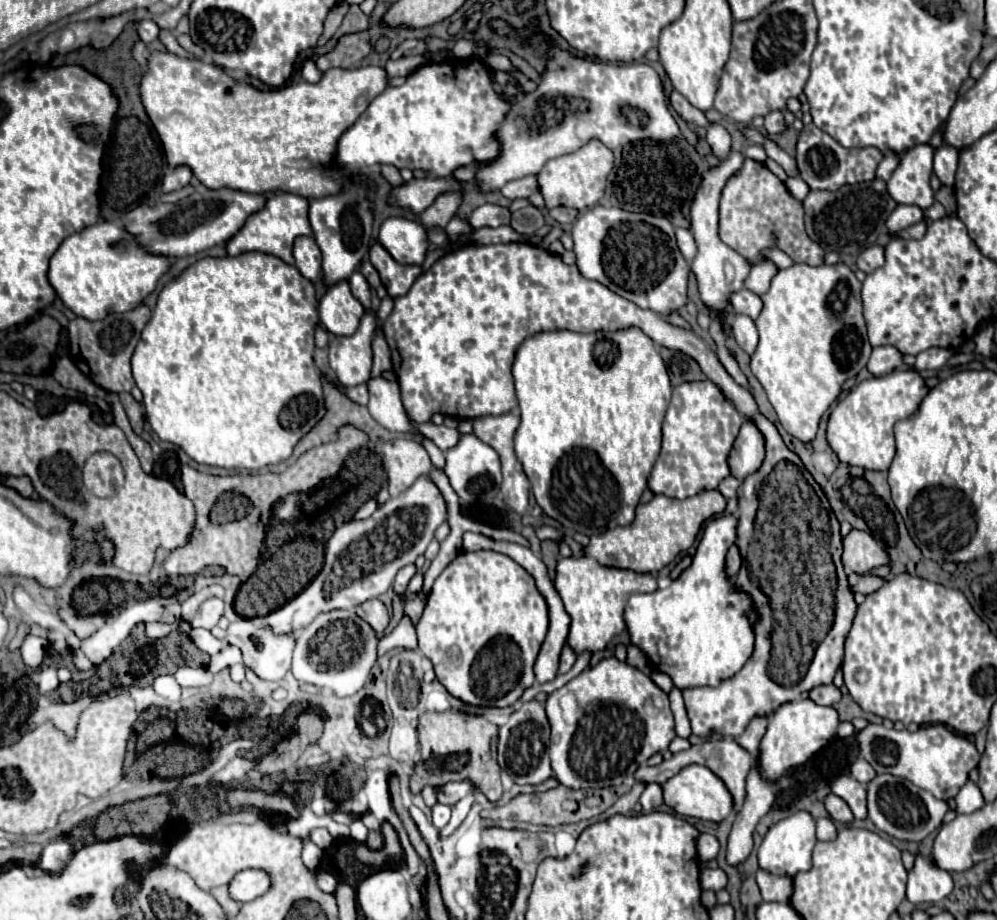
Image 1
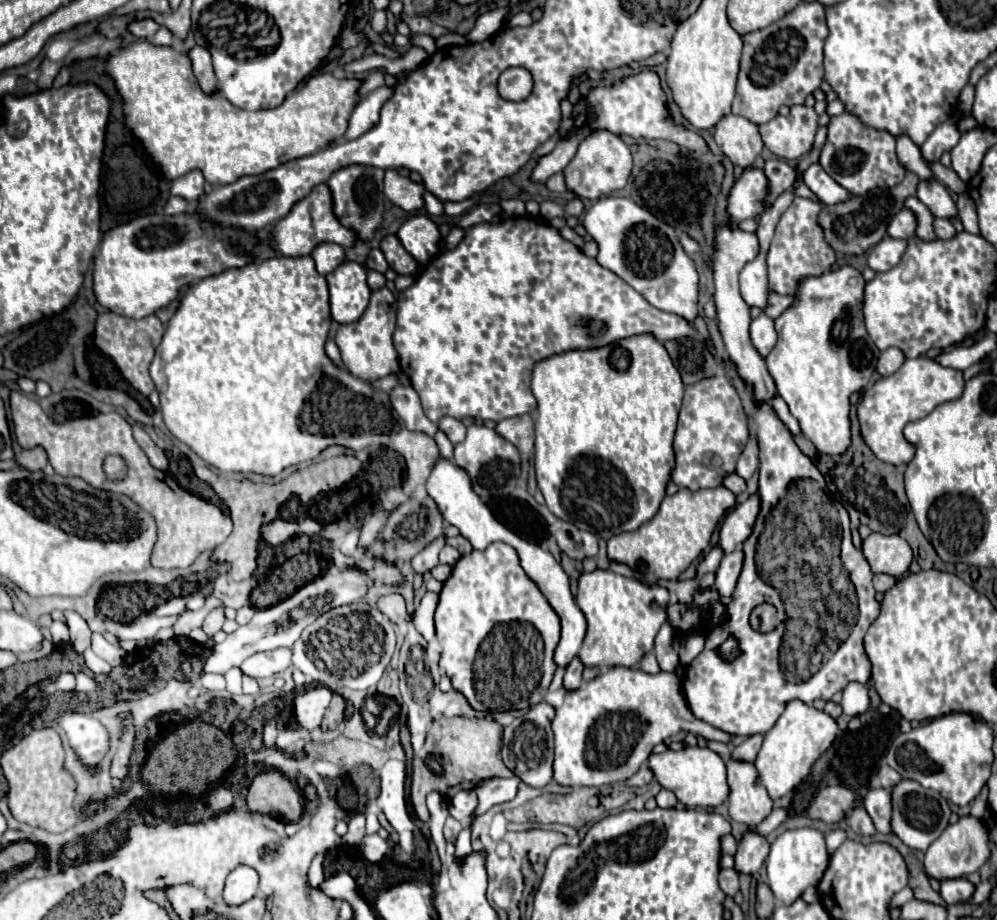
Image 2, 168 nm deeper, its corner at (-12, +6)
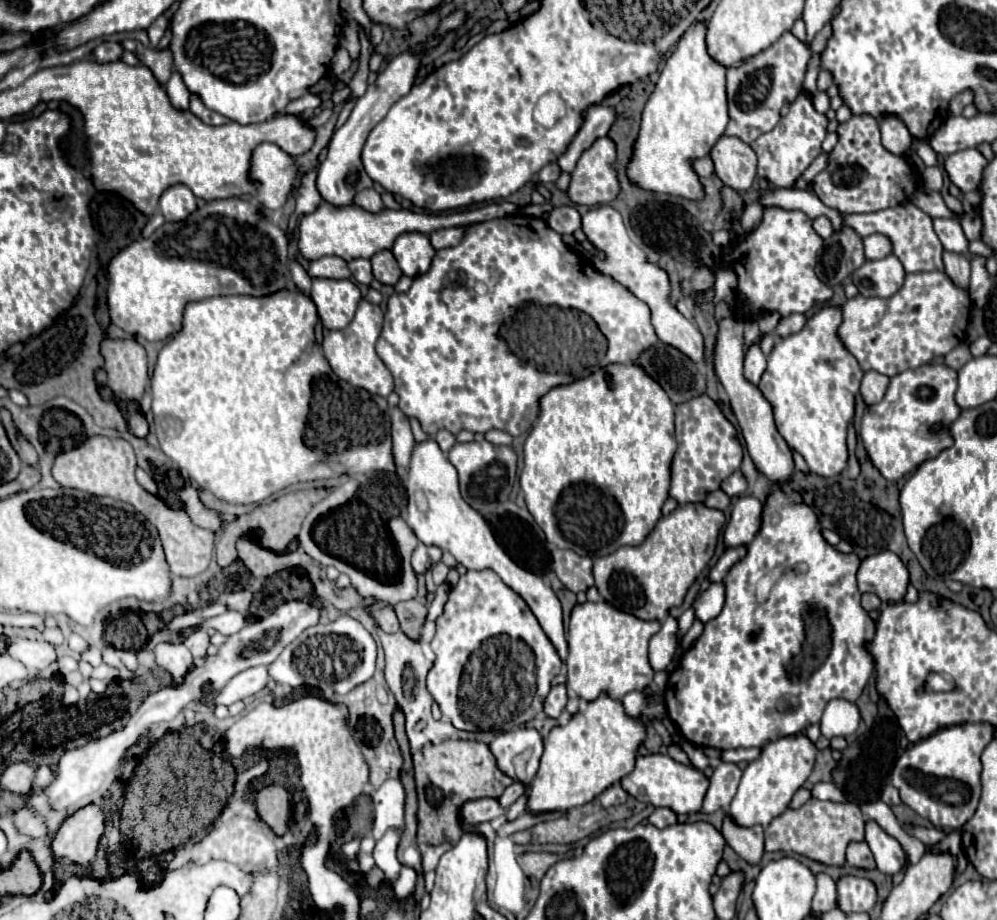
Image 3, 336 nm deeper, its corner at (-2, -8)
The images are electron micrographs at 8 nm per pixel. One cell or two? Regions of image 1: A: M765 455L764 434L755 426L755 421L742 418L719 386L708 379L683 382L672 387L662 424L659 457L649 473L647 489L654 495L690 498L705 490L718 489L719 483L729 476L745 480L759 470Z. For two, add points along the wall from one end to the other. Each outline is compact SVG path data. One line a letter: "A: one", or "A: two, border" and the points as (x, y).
A: two, border (742, 418), (736, 438), (727, 456), (727, 464), (732, 475)

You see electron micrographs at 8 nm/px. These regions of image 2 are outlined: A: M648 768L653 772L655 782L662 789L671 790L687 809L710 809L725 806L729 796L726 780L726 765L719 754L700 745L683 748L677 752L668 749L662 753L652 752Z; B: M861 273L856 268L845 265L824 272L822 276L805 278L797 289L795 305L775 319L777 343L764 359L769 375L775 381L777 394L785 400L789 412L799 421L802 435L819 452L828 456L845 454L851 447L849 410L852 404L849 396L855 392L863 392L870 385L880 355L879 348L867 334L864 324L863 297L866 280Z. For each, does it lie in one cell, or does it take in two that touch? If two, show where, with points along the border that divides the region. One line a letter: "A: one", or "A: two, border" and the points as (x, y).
A: one
B: one

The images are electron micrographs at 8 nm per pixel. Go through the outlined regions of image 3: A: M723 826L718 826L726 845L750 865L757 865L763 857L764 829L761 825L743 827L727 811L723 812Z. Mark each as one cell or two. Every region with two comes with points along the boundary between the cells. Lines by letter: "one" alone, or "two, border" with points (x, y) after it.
A: one

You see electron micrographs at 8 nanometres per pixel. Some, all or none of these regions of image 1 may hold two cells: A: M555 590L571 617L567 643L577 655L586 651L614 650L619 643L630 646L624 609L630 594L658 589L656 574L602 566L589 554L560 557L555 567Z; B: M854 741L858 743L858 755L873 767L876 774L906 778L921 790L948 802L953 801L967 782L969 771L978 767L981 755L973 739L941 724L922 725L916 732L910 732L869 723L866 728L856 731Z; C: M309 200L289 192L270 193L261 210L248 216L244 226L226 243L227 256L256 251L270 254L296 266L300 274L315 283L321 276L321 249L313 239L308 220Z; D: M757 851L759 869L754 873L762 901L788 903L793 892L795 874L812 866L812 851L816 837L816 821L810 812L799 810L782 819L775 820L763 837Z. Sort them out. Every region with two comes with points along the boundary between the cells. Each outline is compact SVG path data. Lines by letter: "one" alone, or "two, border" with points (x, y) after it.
A: one
B: one
C: two, border (311, 235), (299, 235), (292, 242), (291, 252), (294, 264)
D: two, border (759, 867), (773, 873), (787, 875), (791, 879)

